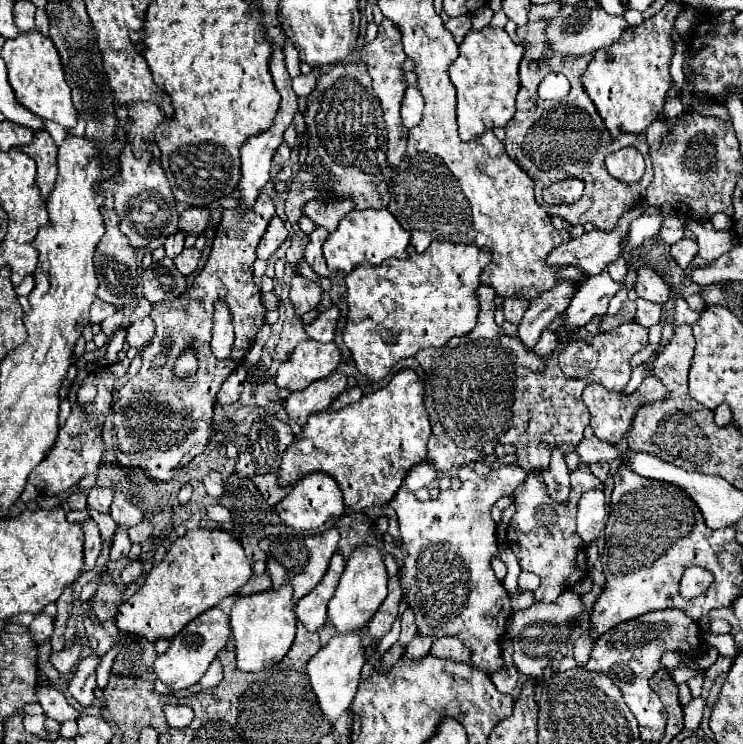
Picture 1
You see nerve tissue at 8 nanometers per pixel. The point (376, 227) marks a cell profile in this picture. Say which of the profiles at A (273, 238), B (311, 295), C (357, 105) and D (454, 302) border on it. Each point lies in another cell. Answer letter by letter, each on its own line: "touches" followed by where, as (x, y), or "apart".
A: apart
B: apart
C: touches (369, 208)
D: touches (383, 261)

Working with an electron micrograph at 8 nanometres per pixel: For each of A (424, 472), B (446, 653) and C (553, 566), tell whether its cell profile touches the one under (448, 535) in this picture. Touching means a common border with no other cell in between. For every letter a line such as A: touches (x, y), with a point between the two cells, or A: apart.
A: touches (407, 489)
B: touches (460, 641)
C: touches (520, 482)

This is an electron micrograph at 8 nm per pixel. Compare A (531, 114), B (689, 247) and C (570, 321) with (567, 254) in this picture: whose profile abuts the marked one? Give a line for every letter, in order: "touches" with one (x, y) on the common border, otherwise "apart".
A: touches (619, 217)
B: apart
C: touches (597, 273)

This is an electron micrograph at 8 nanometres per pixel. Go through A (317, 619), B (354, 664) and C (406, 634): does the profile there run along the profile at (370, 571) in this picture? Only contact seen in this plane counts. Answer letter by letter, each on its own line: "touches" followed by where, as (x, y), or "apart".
A: touches (334, 590)
B: touches (348, 633)
C: apart

